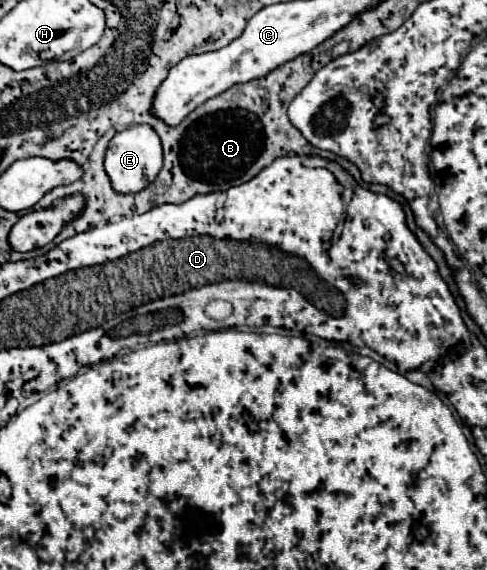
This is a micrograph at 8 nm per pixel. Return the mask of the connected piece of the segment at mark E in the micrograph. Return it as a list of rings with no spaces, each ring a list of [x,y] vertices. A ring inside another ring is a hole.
[[[147,124],[131,126],[123,132],[117,132],[109,142],[103,166],[105,174],[109,176],[111,188],[117,194],[137,194],[139,190],[145,190],[155,180],[155,176],[163,166],[163,150],[159,136]]]

